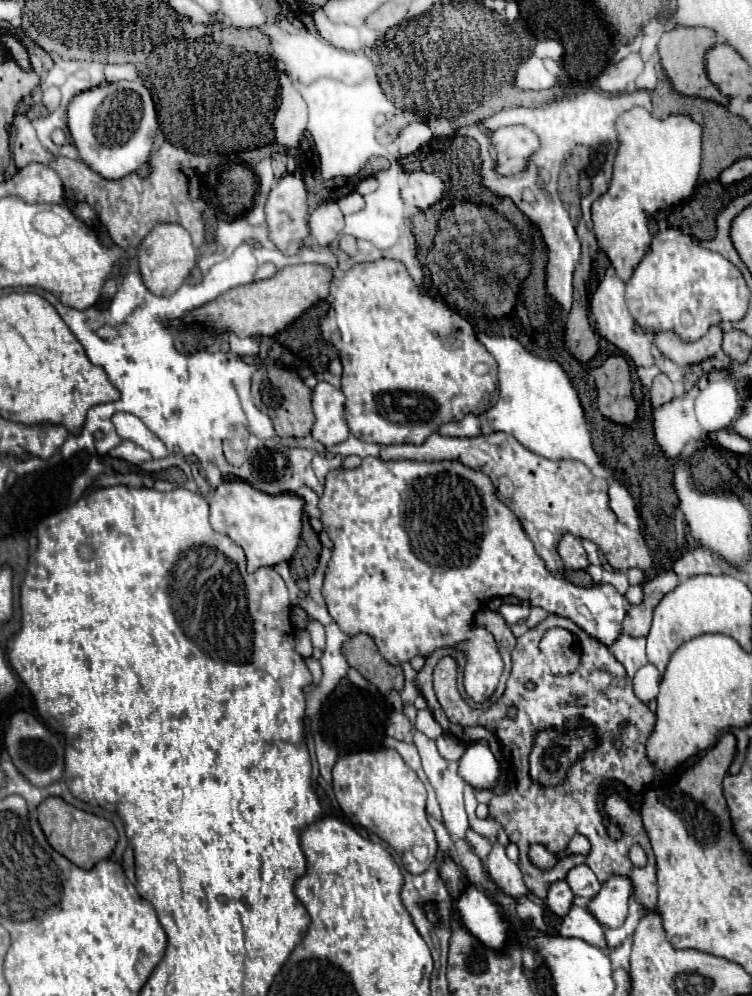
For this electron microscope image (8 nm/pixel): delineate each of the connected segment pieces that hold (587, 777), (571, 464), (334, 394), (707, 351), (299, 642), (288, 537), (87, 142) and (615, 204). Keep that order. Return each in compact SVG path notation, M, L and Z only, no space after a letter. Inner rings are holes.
M548 616L538 626L530 628L526 634L522 634L518 638L516 648L512 650L512 674L510 674L510 678L514 682L508 680L504 696L498 698L494 706L490 706L488 710L476 710L476 708L470 708L460 698L460 692L456 688L456 662L450 656L442 658L438 662L438 666L434 668L436 698L438 698L442 710L446 712L446 716L452 724L484 726L500 740L502 768L504 768L502 772L510 774L510 782L508 782L506 792L492 796L490 816L494 816L500 822L500 826L508 834L510 842L514 842L518 846L518 850L520 850L518 866L520 866L520 872L524 876L524 884L536 898L546 900L546 892L548 892L552 882L564 880L570 868L574 868L578 864L586 864L594 870L594 874L598 876L600 882L604 882L612 874L626 874L634 884L634 894L636 894L638 902L646 910L654 910L656 908L656 860L654 860L652 850L646 850L646 854L648 854L646 868L636 868L628 858L630 846L624 840L612 840L608 836L606 826L604 826L604 818L602 818L602 808L598 804L600 792L608 784L620 784L628 792L644 792L646 790L646 786L652 782L656 772L654 772L654 766L650 764L650 760L646 758L644 750L626 750L626 744L622 744L622 748L618 749L615 746L618 732L616 734L614 732L602 734L598 730L601 741L593 750L595 752L584 752L580 756L580 760L568 768L564 782L560 782L558 786L542 786L542 784L536 784L534 780L530 780L528 756L532 752L536 734L550 726L550 712L556 712L556 684L568 684L568 680L574 680L574 676L552 676L546 672L544 656L538 648L538 642L544 636L544 632L548 628L554 628L554 626L566 628L578 638L584 660L590 660L592 668L604 668L604 666L622 668L622 664L614 658L614 654L604 644L600 644L598 640L592 640L584 630L574 626L572 620L562 618L562 616ZM520 654L526 654L526 656L520 658ZM574 834L582 834L590 840L592 850L586 856L574 854L574 856L562 858L552 870L546 870L546 872L530 864L528 848L532 844L542 844L550 852L560 852L566 848L568 840Z
M504 432L480 434L474 438L446 438L432 434L420 446L382 446L382 460L458 460L464 466L484 472L492 482L500 476L508 476L514 482L514 496L506 500L508 508L518 516L524 532L532 540L538 556L546 562L552 574L564 574L562 558L556 552L560 538L566 532L573 532L581 539L594 542L603 552L608 563L616 570L652 566L652 554L646 540L638 530L628 528L608 506L608 482L596 478L578 460L548 460L526 450L518 440Z
M318 382L318 386L314 388L312 408L316 422L312 428L312 438L326 448L344 442L350 434L344 422L344 402L346 398L342 390L330 386L328 382Z
M710 326L710 330L694 342L684 342L676 332L660 332L656 334L656 346L672 362L690 366L722 350L722 330L718 326Z
M298 630L296 632L296 652L302 658L310 658L312 656L312 644L310 644L310 636L306 630Z
M244 480L222 482L210 498L210 524L216 532L228 534L238 546L242 546L248 562L248 572L260 566L276 566L288 562L302 538L304 526L304 500L296 494L266 494L252 488Z
M114 82L106 86L98 86L94 90L86 90L78 94L68 106L68 128L72 142L78 150L78 156L84 164L88 164L96 174L106 180L120 180L132 172L136 172L150 156L154 132L158 130L156 110L148 88L142 82Z
M630 108L616 120L618 130L618 152L614 158L612 180L608 190L592 204L592 224L594 234L598 238L598 246L608 254L612 266L618 272L618 278L628 282L634 268L646 256L650 248L648 242L648 220L656 216L658 210L674 206L696 190L698 176L700 176L700 160L702 160L702 126L694 122L686 114L670 114L666 118L652 116L646 108Z

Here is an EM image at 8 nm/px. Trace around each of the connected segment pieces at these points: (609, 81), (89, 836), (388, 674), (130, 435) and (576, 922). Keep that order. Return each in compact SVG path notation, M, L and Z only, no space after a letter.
M634 52L624 60L620 60L618 64L608 66L600 74L598 86L604 92L630 92L634 90L634 80L640 76L642 70L644 70L644 60L640 58L638 52Z
M50 796L46 798L40 806L38 806L38 822L50 842L50 846L60 852L62 856L66 856L70 862L74 862L80 868L92 868L98 860L110 858L110 854L114 852L114 846L118 842L118 832L114 828L112 822L84 812L68 802L64 802L58 796Z
M358 634L346 644L342 644L342 654L350 668L356 668L370 684L378 688L380 694L390 694L392 690L400 692L404 686L404 676L400 666L388 664L374 644L374 640L366 634Z
M116 412L112 416L112 422L114 422L114 428L122 440L130 440L130 442L142 446L154 458L168 458L166 446L144 426L144 422L140 418L126 414L126 412Z
M572 906L568 916L562 920L560 926L560 936L564 938L580 938L592 946L606 948L606 938L604 938L604 926L584 908Z

